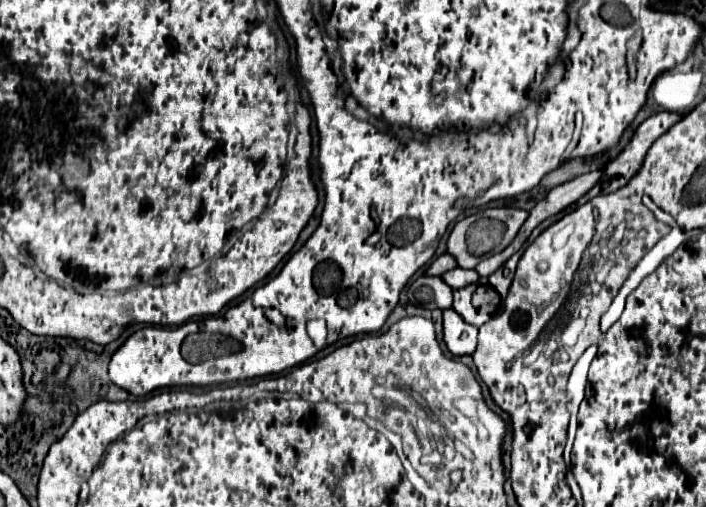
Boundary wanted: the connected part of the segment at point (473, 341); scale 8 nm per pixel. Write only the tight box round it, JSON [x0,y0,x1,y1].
[443,309,477,355]

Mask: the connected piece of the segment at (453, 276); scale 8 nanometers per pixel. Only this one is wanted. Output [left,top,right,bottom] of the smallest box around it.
[443,267,479,289]

